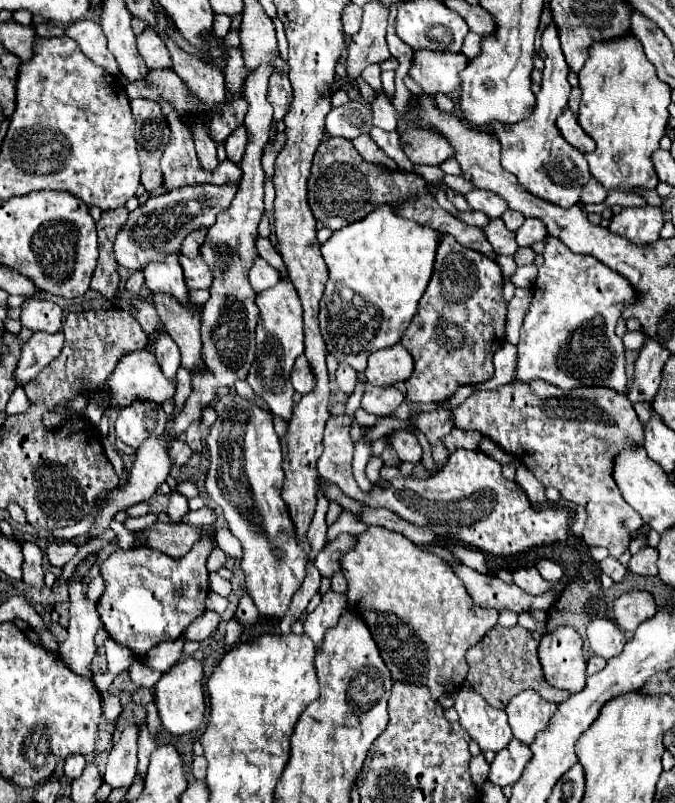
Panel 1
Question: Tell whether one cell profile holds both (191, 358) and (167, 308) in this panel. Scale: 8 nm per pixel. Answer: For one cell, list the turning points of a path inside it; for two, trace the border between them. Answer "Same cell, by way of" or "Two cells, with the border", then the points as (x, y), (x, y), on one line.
Same cell, by way of (180, 334)

